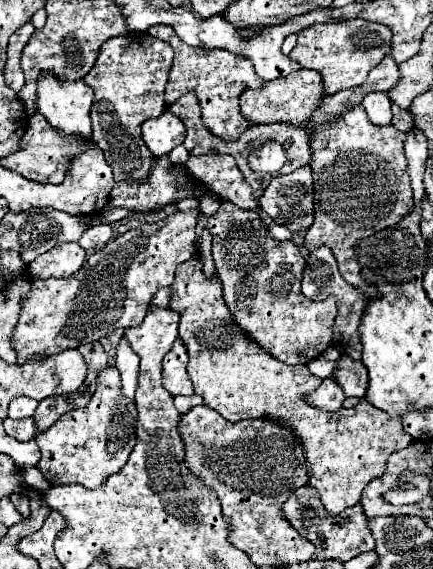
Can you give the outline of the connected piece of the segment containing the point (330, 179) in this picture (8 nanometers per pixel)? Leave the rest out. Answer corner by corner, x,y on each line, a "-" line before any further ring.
362,105
346,111
340,117
340,121
336,121
330,127
316,127
314,137
312,137
312,163
310,163
310,167
314,173
314,191
316,191
314,193
314,197
316,197
314,211
316,213
314,213
314,223
310,225
310,229
304,235
306,247
312,251
318,245
328,245
338,261
340,275
350,285
362,289
366,297
378,297
378,291
362,281
360,267
356,263
356,255
354,255
352,247
356,241
370,237
372,233
376,233
380,229
394,225
412,207
412,189
410,189
410,177
406,173
404,141
406,141
406,133
398,131
394,125
386,125
386,127
372,125
362,109

